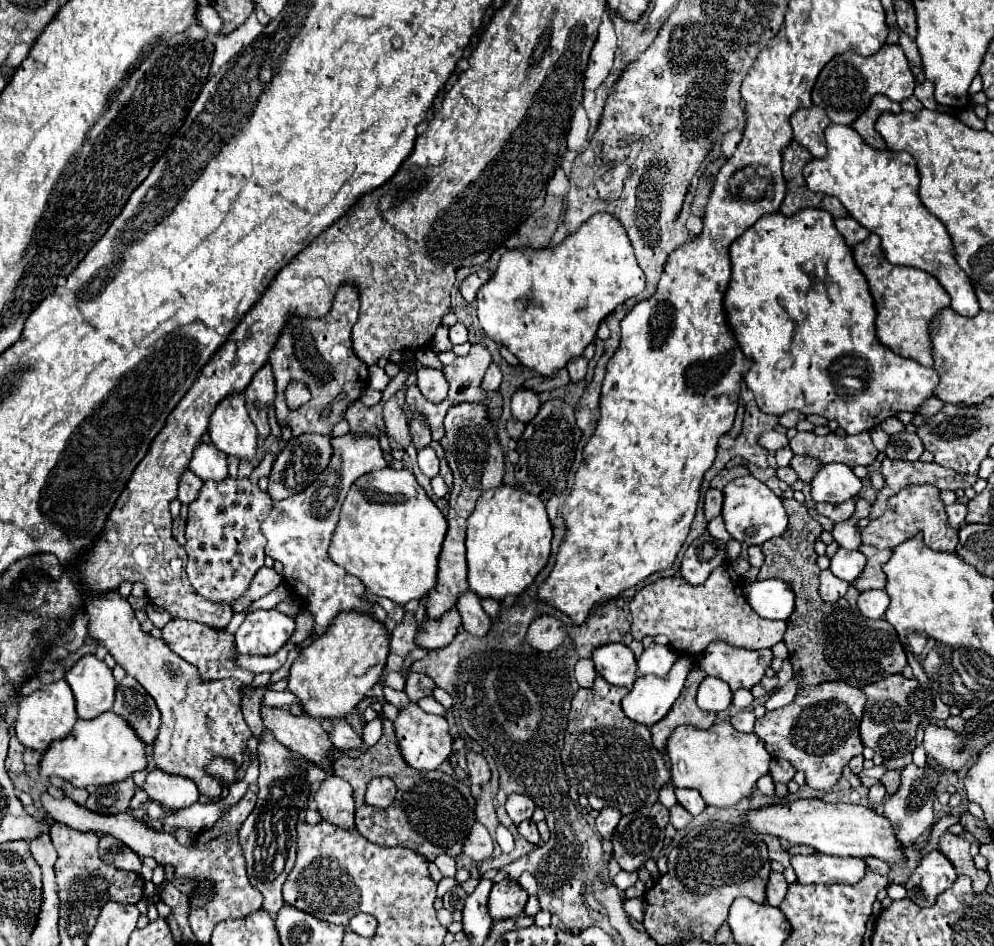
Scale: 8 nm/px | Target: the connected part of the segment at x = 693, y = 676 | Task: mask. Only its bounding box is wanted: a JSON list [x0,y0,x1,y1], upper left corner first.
[652,669,716,753]

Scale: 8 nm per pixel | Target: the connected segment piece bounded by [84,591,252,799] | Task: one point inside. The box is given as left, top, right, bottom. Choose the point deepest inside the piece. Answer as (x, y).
(200, 719)

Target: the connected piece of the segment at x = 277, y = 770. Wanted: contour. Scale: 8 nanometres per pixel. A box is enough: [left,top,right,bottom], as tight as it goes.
[240,731,310,915]

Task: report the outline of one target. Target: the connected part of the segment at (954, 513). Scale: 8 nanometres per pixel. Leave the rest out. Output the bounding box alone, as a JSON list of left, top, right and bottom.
[946,501,966,529]

